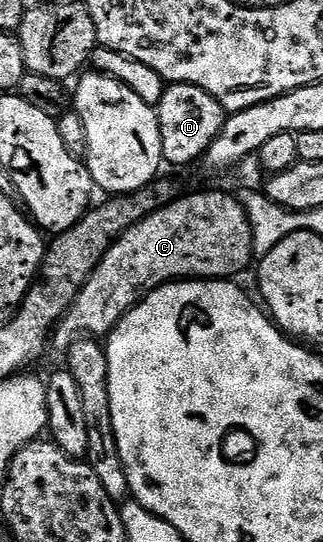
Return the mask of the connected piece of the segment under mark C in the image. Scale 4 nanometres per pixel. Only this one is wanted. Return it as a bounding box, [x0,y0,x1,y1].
[50,191,254,353]

